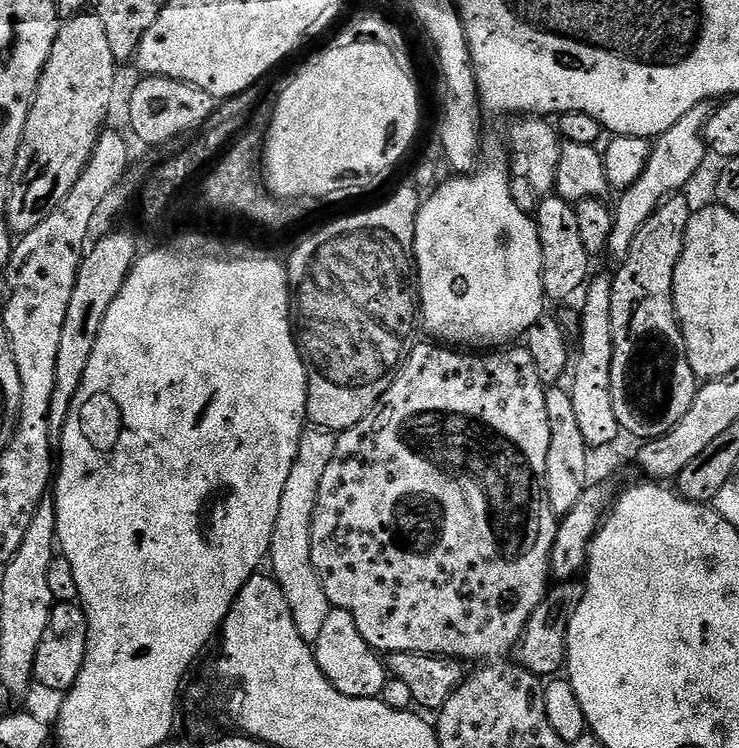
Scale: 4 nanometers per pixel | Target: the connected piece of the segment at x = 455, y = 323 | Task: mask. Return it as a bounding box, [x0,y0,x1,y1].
[416,156,546,350]

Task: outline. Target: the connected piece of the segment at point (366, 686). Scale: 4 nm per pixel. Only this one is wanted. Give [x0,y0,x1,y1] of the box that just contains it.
[314,609,390,700]

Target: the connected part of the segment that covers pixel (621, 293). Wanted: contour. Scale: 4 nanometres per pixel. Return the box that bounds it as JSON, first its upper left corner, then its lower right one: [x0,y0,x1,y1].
[610,195,698,442]

